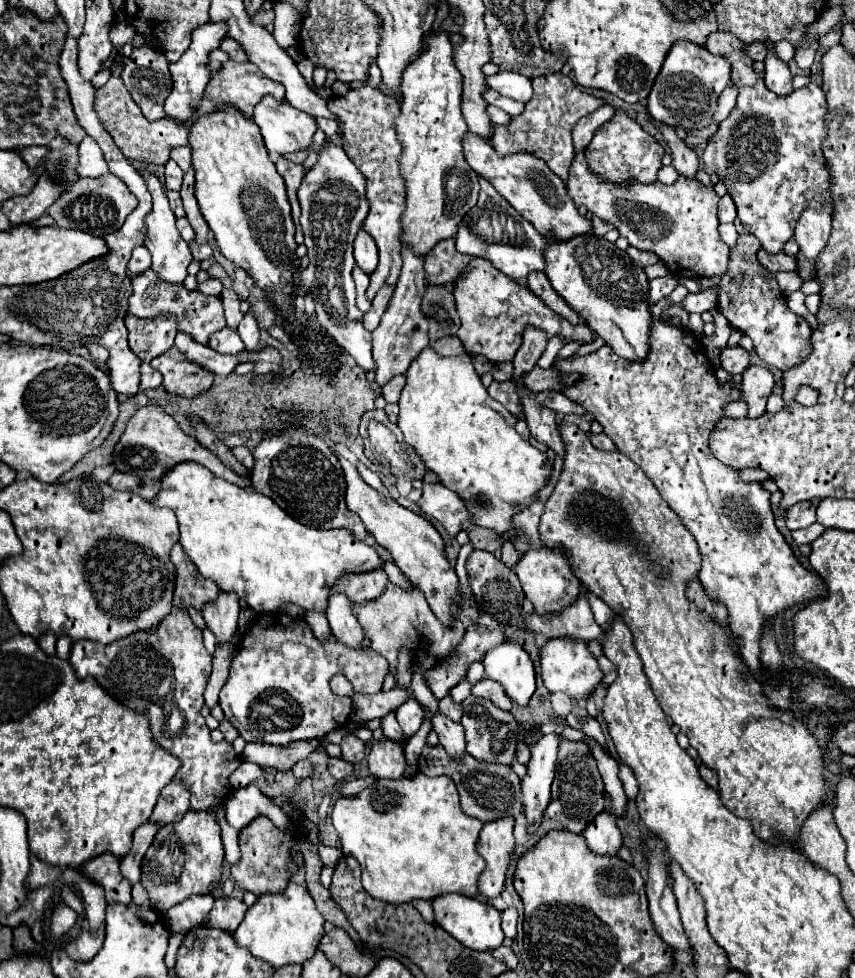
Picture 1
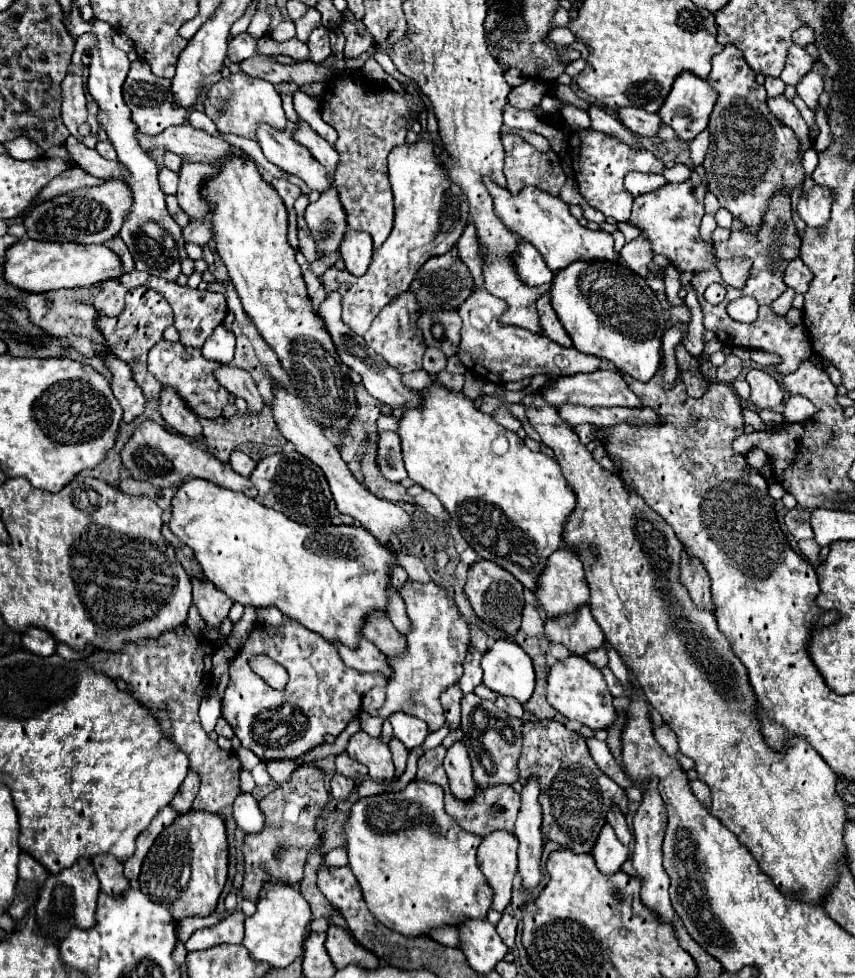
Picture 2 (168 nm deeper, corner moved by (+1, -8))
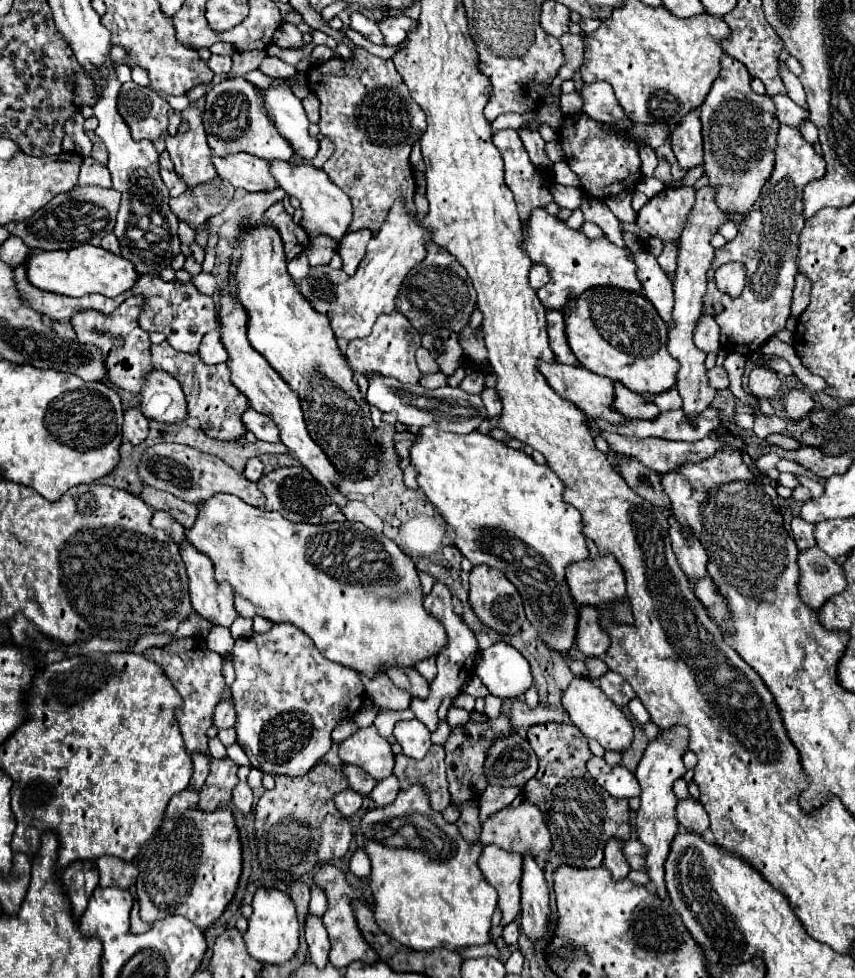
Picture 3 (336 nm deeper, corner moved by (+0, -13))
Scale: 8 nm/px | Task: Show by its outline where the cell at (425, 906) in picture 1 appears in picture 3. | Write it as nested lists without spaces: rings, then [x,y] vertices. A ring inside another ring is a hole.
[[[487,943],[487,945],[479,945],[479,947],[467,947],[467,949],[461,949],[461,957],[497,957],[499,959],[499,951],[493,943]]]

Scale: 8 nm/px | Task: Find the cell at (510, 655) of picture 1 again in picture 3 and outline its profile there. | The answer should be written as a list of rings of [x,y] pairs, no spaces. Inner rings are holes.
[[[503,641],[479,653],[475,675],[479,675],[491,695],[501,699],[523,697],[523,693],[533,685],[527,659]]]

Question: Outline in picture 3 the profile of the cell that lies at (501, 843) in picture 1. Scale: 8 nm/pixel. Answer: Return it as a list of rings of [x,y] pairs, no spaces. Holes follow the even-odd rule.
[[[485,845],[479,857],[479,869],[483,871],[487,883],[491,883],[499,893],[499,907],[503,909],[503,925],[509,925],[521,913],[521,883],[523,857],[505,851],[497,845]]]

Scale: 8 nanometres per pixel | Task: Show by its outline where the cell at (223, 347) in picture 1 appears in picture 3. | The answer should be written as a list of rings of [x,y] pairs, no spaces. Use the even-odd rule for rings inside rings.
[[[209,331],[199,345],[199,357],[201,361],[205,361],[207,365],[215,365],[215,363],[225,363],[227,361],[227,351],[219,339],[219,331]]]

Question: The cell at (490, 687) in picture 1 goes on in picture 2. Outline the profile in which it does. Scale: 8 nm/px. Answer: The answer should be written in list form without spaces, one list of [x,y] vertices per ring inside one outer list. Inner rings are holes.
[[[496,696],[494,704],[496,704],[500,710],[504,710],[508,716],[512,716],[512,718],[522,718],[522,714],[524,714],[520,702],[518,702],[518,700],[512,700],[512,698],[508,698],[508,696]]]

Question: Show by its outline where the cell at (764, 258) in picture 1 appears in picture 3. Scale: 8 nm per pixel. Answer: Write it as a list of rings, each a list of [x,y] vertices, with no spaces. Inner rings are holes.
[[[805,275],[795,277],[795,289],[793,289],[793,303],[791,303],[791,317],[799,317],[803,309],[809,305],[809,281],[805,281]]]

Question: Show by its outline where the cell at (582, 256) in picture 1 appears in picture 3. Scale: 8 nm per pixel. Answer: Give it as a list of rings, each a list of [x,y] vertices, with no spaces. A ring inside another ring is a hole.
[[[597,287],[585,291],[565,311],[567,337],[579,363],[603,377],[621,381],[635,393],[663,393],[677,383],[677,361],[667,351],[667,325],[645,295]]]

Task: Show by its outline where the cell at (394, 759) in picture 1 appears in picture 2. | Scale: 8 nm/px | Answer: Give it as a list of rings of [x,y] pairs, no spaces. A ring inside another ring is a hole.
[[[358,732],[348,742],[346,752],[368,768],[368,776],[372,780],[386,782],[394,778],[394,764],[392,764],[390,750],[378,738],[370,738],[366,732]]]

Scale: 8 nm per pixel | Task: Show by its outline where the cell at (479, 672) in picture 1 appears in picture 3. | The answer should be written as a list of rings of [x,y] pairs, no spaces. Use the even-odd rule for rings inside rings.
[[[487,695],[485,697],[485,701],[487,701],[487,705],[485,705],[485,715],[487,717],[497,717],[499,715],[499,711],[501,711],[501,705],[503,705],[503,701],[501,699],[497,699],[497,697],[493,697],[493,695]]]

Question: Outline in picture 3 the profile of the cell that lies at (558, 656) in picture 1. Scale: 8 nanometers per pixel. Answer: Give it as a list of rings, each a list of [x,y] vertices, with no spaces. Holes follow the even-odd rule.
[[[583,677],[573,679],[569,683],[569,687],[563,691],[563,707],[569,713],[573,725],[587,739],[599,741],[599,745],[605,751],[623,753],[623,751],[627,751],[631,747],[631,743],[633,743],[633,725],[631,725],[631,721],[623,715],[623,711],[593,681],[583,679]]]

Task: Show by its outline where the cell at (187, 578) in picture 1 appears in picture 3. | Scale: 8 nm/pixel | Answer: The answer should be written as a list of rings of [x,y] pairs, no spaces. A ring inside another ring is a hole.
[[[155,511],[153,513],[153,519],[151,519],[151,525],[155,529],[165,529],[169,535],[173,535],[175,531],[181,531],[181,535],[175,535],[175,541],[183,541],[183,527],[167,513],[167,511]]]

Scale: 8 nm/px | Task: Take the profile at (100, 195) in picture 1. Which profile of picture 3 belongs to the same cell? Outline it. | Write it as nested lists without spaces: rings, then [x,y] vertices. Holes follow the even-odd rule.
[[[75,187],[73,191],[61,193],[53,197],[43,209],[39,209],[31,219],[21,223],[5,225],[7,231],[19,237],[31,251],[57,251],[57,249],[73,249],[79,243],[99,245],[101,239],[113,231],[115,215],[119,209],[121,193],[115,189],[103,187]]]

